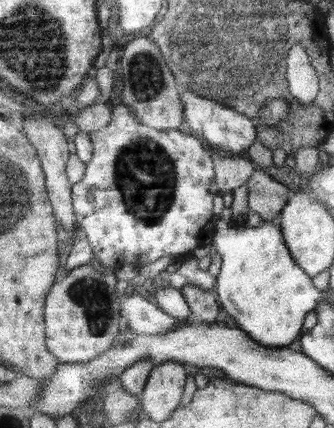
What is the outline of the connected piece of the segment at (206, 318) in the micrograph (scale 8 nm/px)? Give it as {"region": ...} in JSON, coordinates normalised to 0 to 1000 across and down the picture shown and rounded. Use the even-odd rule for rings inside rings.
{"region":[[[581,664],[548,668],[542,682],[575,724],[572,738],[563,743],[566,755],[632,757],[650,752],[650,738],[665,717],[653,703],[653,689]]]}

